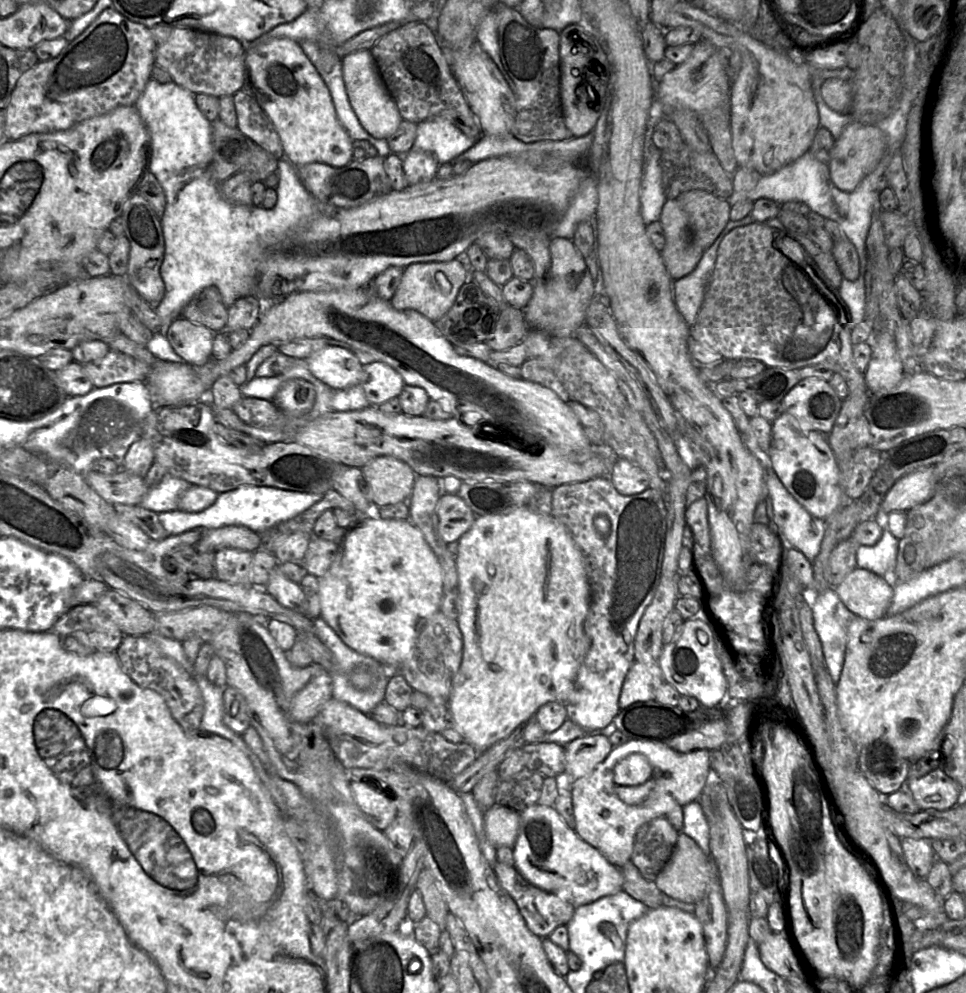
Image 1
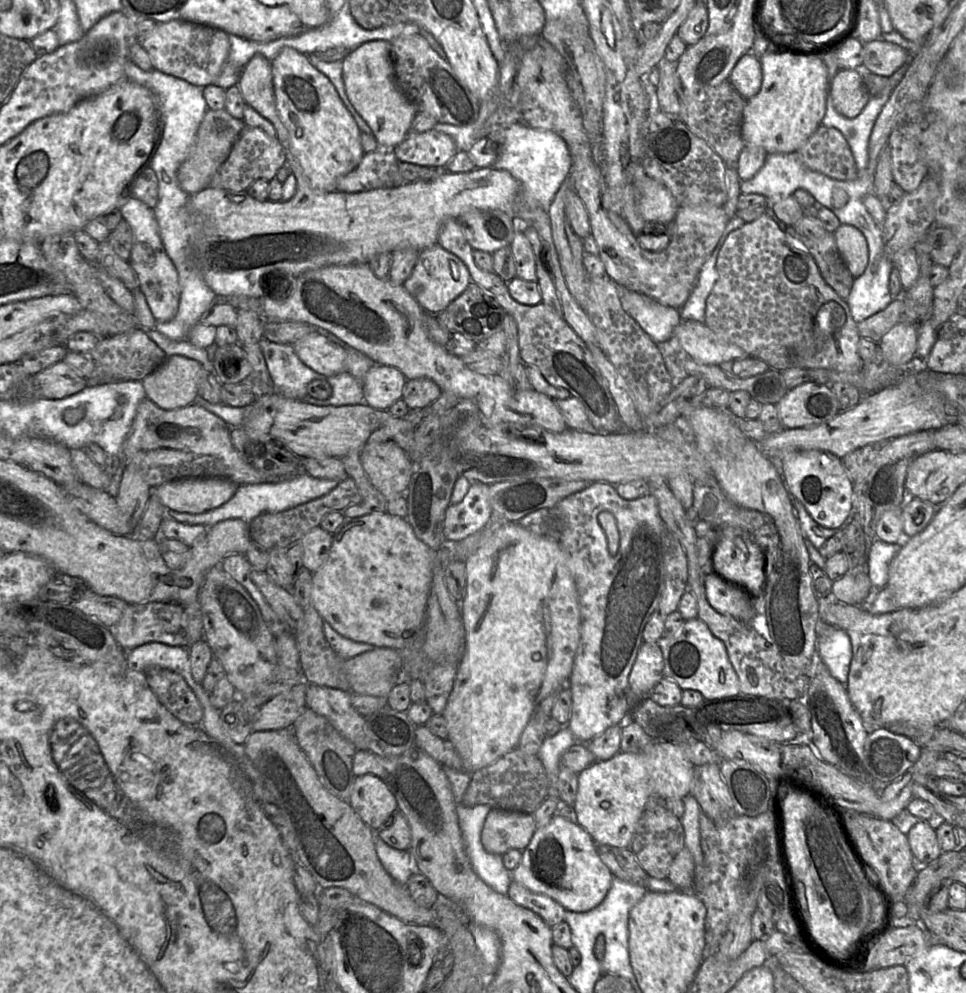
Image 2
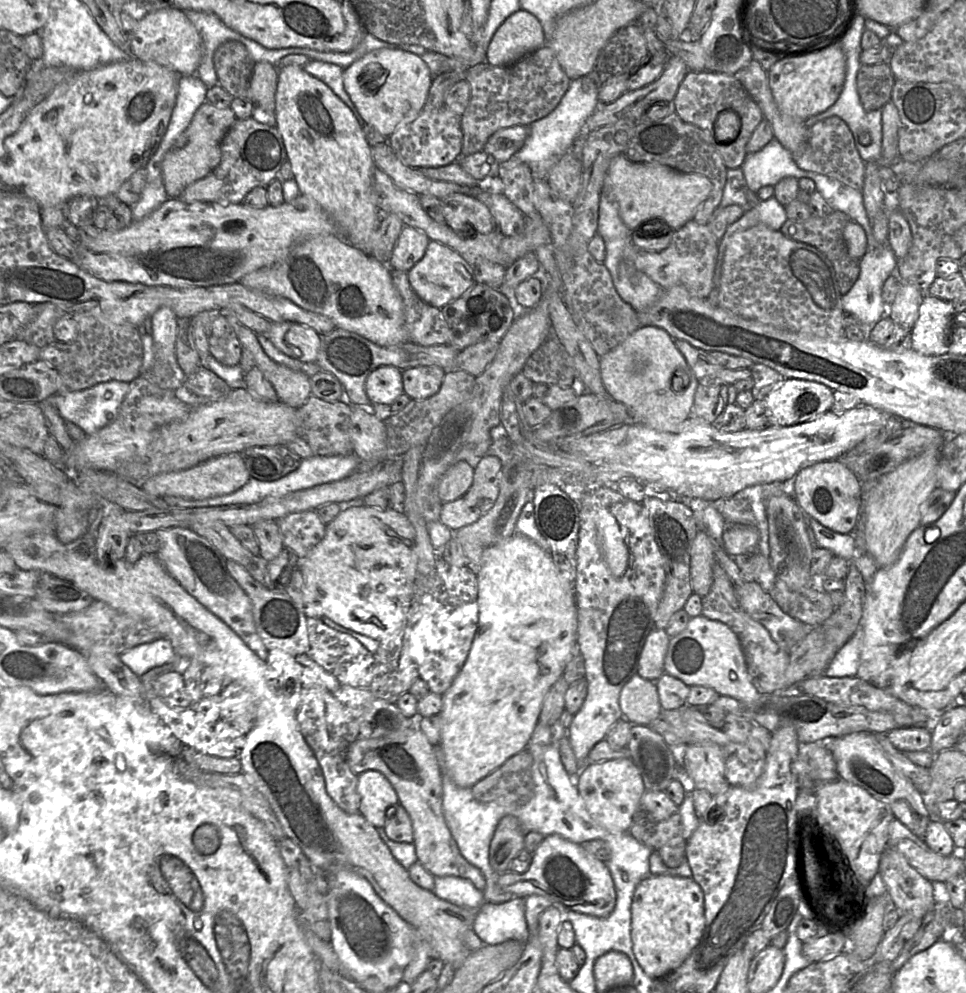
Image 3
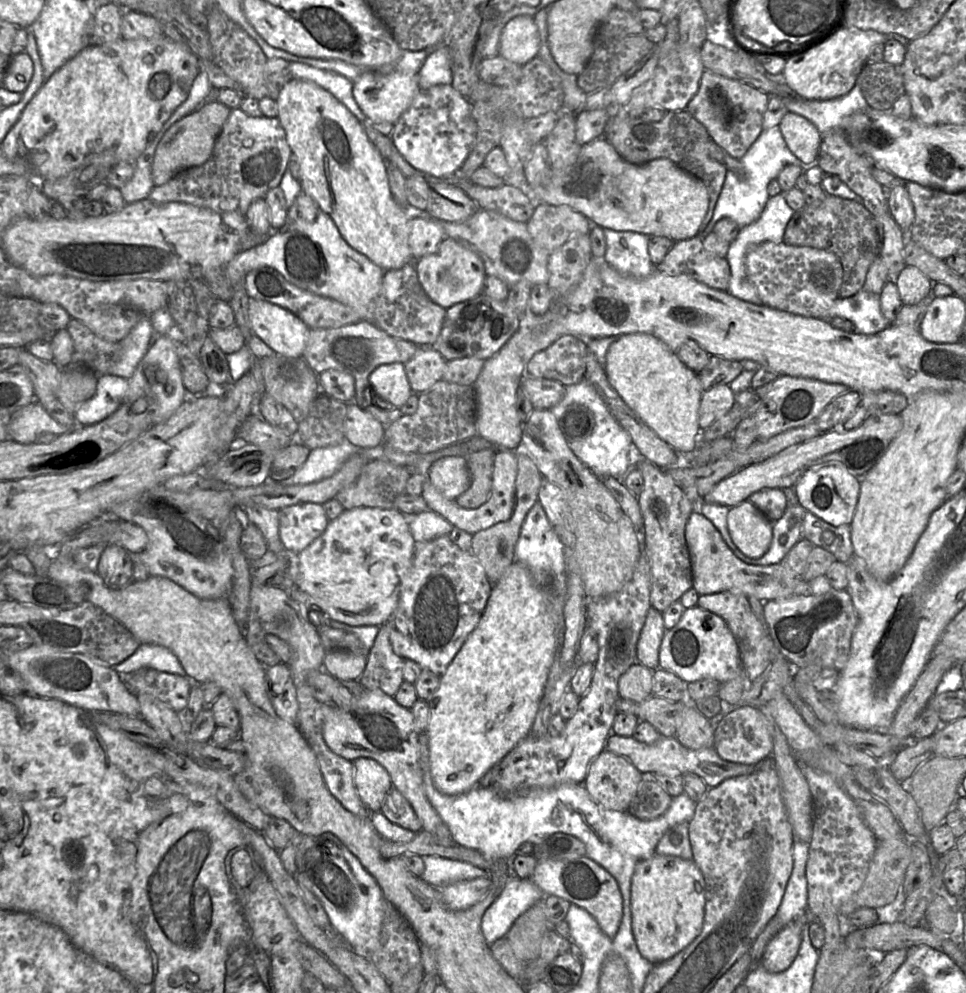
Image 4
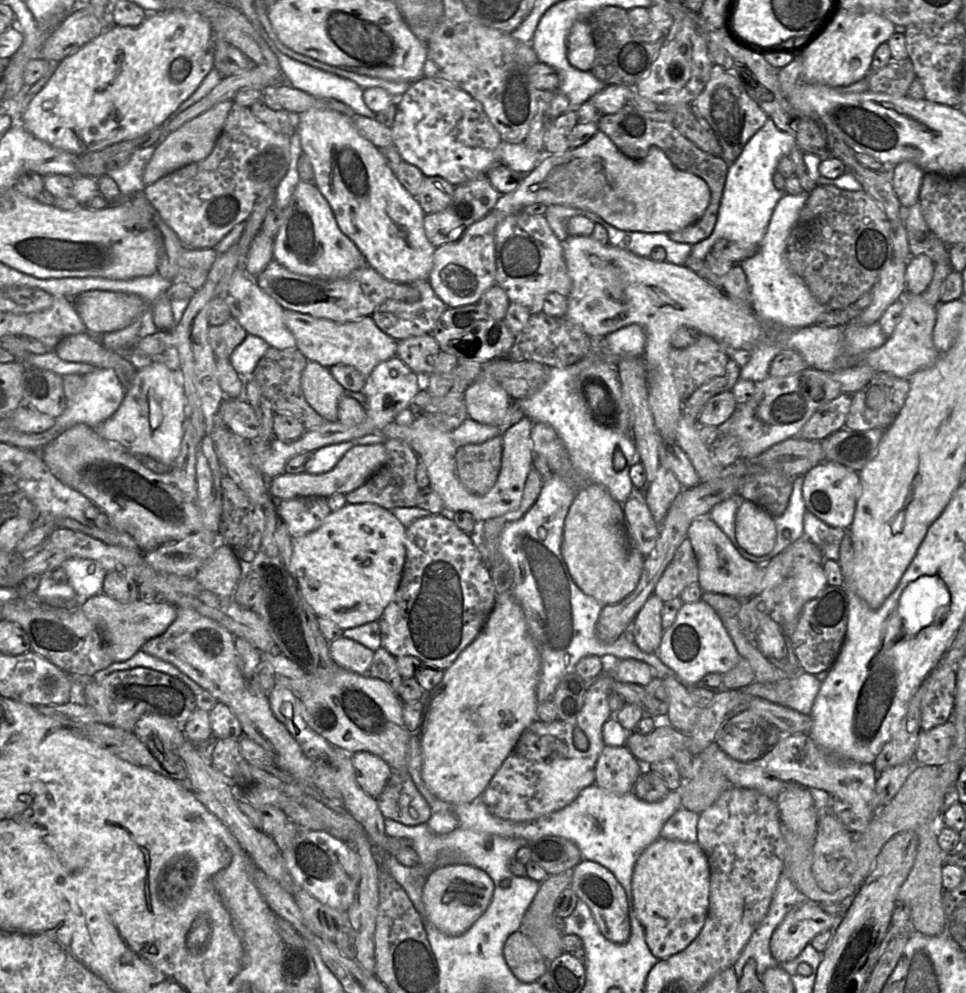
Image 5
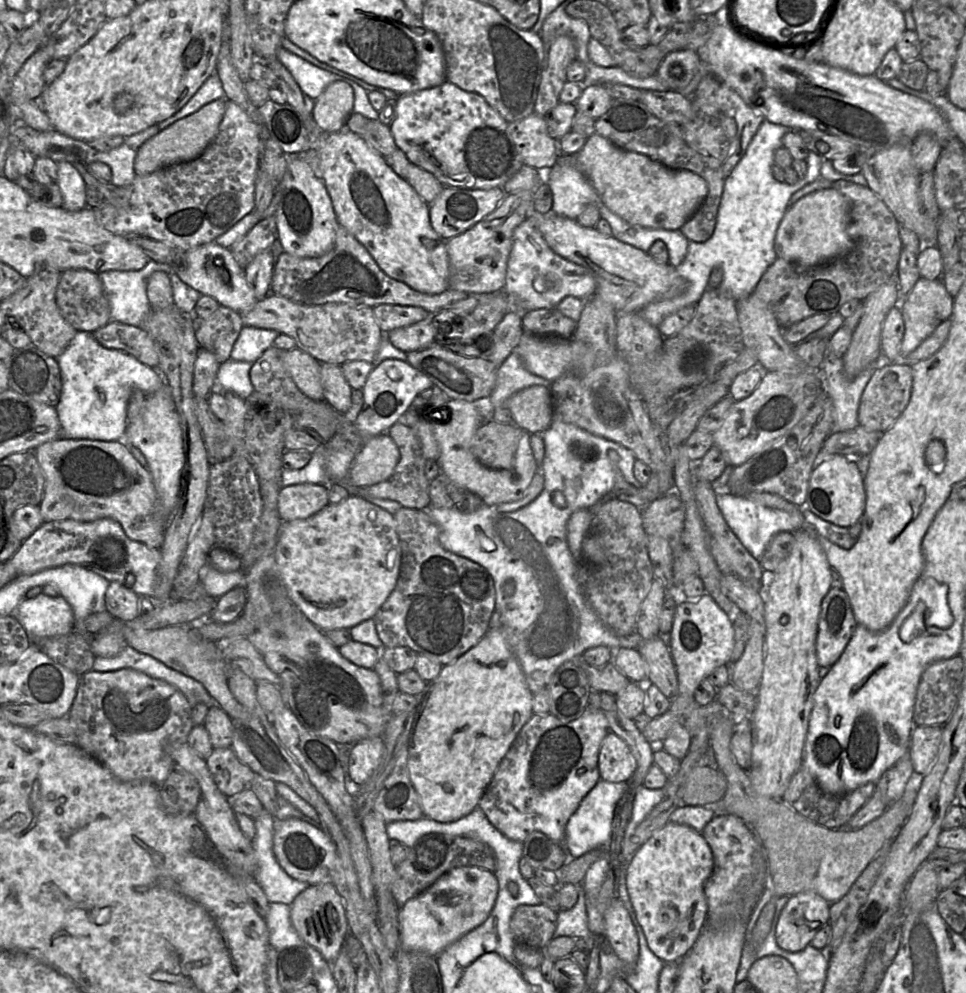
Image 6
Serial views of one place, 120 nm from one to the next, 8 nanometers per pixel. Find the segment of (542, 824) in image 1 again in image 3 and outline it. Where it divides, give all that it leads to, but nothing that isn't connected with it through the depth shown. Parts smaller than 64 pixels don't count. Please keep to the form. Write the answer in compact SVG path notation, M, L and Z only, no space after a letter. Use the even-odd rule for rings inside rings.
M558 835L543 838L532 853L532 861L526 872L500 874L498 886L515 897L543 896L562 910L597 918L608 917L616 903L613 880L606 865L588 854L579 844Z

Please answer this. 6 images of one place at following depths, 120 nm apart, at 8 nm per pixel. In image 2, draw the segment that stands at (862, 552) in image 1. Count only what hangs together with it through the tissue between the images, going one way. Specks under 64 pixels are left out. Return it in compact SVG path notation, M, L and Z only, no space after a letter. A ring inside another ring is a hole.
M875 539L870 547L866 562L866 572L869 575L874 591L887 585L889 567L901 544L886 543Z

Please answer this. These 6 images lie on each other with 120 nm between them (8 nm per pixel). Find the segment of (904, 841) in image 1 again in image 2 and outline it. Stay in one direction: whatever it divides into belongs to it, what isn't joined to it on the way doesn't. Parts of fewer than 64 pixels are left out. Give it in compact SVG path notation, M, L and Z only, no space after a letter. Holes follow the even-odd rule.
M920 821L906 835L914 860L920 866L935 861L943 852L935 829L927 821Z

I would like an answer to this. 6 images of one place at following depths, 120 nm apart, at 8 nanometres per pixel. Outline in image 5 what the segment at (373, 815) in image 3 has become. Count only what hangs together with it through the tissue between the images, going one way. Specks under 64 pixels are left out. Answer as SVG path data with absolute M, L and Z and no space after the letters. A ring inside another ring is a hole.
M367 751L350 754L360 788L377 799L392 775L392 768L380 756Z

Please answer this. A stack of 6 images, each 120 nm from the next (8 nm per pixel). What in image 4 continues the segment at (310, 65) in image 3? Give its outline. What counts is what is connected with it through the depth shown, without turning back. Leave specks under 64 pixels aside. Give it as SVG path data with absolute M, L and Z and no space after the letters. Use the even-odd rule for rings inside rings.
M289 61L293 78L311 81L330 92L342 102L359 121L370 121L353 96L353 81L335 72L312 67L305 63Z

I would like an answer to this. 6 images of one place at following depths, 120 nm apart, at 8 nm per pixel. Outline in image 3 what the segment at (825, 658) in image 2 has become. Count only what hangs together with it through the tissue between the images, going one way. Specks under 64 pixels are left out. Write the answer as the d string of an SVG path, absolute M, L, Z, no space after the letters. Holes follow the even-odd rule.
M859 628L836 653L824 674L829 677L855 676L860 664L862 638L862 631Z

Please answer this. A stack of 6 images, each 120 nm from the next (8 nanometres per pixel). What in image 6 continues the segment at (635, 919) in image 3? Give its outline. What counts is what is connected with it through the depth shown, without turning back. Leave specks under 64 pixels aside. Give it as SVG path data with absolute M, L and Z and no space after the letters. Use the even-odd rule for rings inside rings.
M668 821L635 853L627 866L626 885L636 918L651 951L663 962L680 962L701 934L708 916L704 885L713 872L713 853L702 833Z

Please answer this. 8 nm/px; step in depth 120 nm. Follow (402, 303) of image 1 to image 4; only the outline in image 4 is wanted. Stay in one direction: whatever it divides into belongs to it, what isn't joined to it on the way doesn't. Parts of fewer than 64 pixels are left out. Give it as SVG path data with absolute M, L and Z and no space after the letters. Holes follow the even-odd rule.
M445 237L433 253L414 262L419 282L425 293L433 302L445 309L479 295L487 276L484 262L477 252L450 237Z

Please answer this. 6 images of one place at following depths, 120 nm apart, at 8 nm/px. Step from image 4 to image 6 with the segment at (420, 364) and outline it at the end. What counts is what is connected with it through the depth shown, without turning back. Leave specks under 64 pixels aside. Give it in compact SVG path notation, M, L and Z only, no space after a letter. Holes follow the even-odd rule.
M430 319L394 329L387 335L394 347L406 353L426 348L435 343L434 328Z

